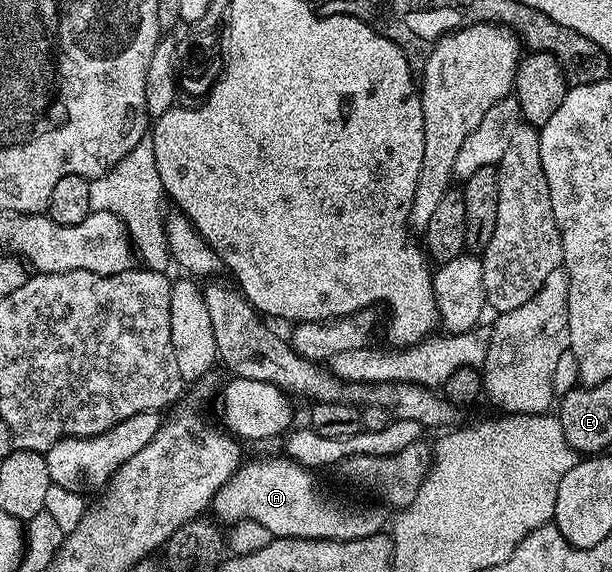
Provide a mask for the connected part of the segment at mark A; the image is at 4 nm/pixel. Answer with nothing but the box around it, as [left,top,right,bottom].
[210,456,390,541]

